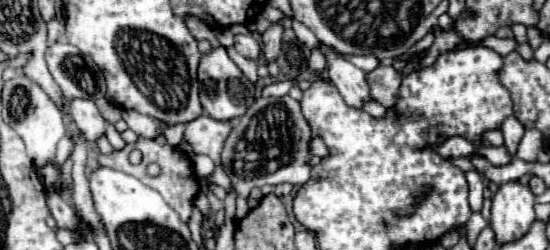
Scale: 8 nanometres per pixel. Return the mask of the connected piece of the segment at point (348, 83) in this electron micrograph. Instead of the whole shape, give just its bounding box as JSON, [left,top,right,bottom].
[320,46,372,108]

